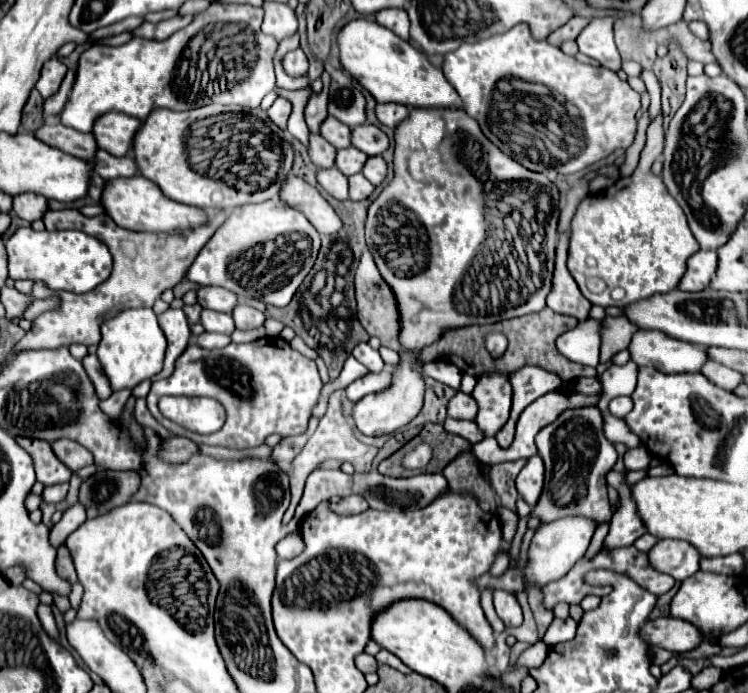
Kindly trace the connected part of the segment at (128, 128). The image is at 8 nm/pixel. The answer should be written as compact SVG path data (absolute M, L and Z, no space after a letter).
M107 113L93 127L93 135L101 149L123 157L133 151L133 139L141 127L135 117L125 117L125 113Z

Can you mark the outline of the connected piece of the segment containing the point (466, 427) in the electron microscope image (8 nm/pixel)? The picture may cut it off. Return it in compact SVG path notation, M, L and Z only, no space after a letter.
M449 417L449 421L445 421L443 427L445 427L449 433L461 435L461 437L467 439L471 445L475 445L475 443L479 443L479 441L485 439L483 431L475 425L475 421L457 421L457 419L451 419L451 417Z

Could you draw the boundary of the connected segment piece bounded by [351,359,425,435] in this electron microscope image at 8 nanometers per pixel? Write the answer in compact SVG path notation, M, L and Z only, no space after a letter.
M401 359L399 369L393 371L393 389L385 389L385 393L377 395L367 395L361 401L355 403L351 417L355 427L363 435L385 435L393 433L401 427L405 427L419 411L421 411L421 401L423 401L423 377L413 371L413 365L419 365L415 359Z

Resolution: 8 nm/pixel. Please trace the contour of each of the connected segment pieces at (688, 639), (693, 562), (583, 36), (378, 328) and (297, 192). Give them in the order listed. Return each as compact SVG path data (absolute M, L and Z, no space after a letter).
M659 617L655 621L647 621L643 625L643 637L649 641L649 645L663 647L673 653L693 651L705 641L693 623L675 617Z
M661 539L651 551L649 551L649 563L655 569L661 569L661 573L669 573L673 579L683 581L699 571L701 555L693 545L685 541L673 541L673 539Z
M591 19L591 23L577 37L579 51L597 59L611 71L621 69L621 55L613 41L613 19Z
M365 251L361 255L361 263L357 267L355 273L355 297L357 297L357 315L365 327L365 331L371 337L379 337L383 347L391 347L395 351L401 351L401 343L399 343L399 335L401 335L401 315L399 315L399 305L397 305L397 297L391 289L391 285L381 277L371 251Z
M289 175L283 189L281 199L287 201L293 209L299 209L305 213L305 217L311 221L311 225L323 233L323 235L337 235L343 227L341 217L335 213L335 209L321 197L321 193L309 185L307 181Z

